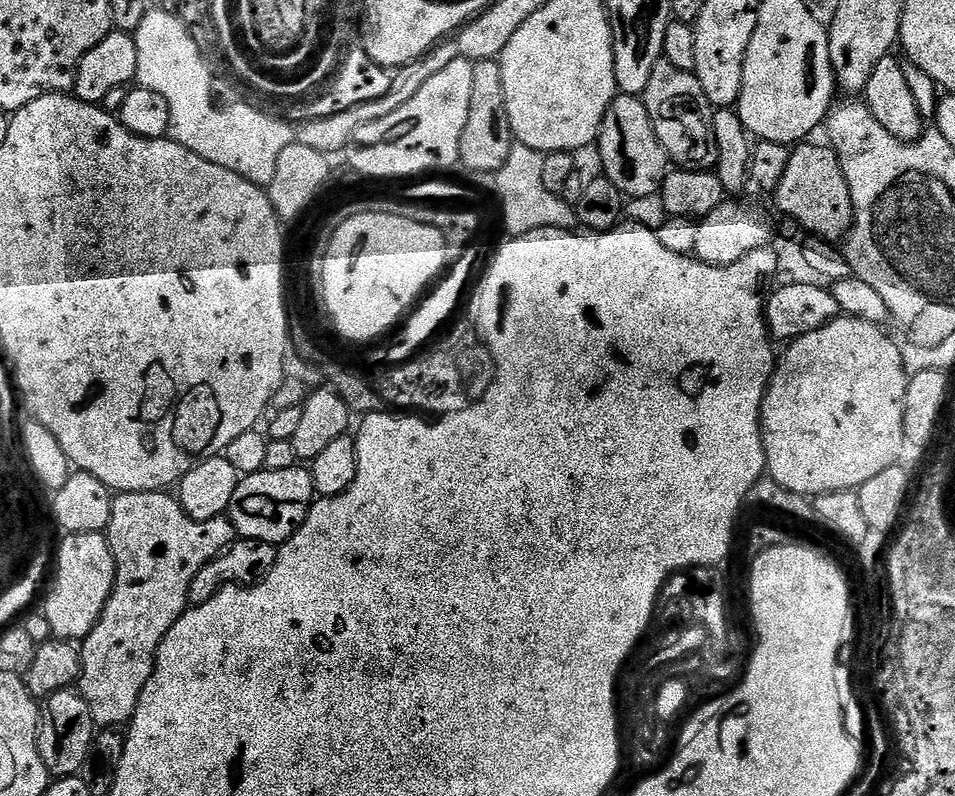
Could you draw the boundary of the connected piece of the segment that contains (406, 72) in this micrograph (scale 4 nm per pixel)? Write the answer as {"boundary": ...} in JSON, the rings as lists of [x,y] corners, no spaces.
{"boundary":[[[445,39],[427,52],[425,56],[421,56],[419,60],[413,60],[412,63],[405,64],[403,68],[399,69],[398,75],[393,79],[392,85],[386,94],[382,95],[382,98],[350,106],[349,109],[330,114],[329,117],[314,117],[299,121],[294,128],[295,143],[311,146],[312,149],[325,154],[343,153],[347,149],[348,140],[354,134],[354,130],[358,130],[358,126],[366,126],[366,122],[374,122],[378,118],[386,118],[386,114],[394,114],[394,110],[398,110],[398,106],[410,102],[410,98],[414,98],[414,94],[418,94],[418,90],[422,90],[422,86],[426,86],[426,82],[430,82],[430,78],[434,78],[434,74],[440,73],[444,67],[450,66],[450,62],[459,59],[461,59],[460,48],[455,39]]]}

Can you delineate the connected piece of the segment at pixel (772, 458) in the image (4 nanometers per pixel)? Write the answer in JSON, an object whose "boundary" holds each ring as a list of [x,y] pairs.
{"boundary":[[[839,315],[826,326],[814,330],[805,336],[799,336],[787,345],[788,348],[779,357],[772,380],[768,383],[768,392],[764,395],[764,405],[760,411],[760,422],[764,434],[764,463],[767,475],[778,486],[786,486],[794,494],[802,494],[815,498],[831,492],[851,492],[859,490],[870,478],[882,474],[882,470],[897,467],[900,455],[904,452],[904,411],[906,410],[906,390],[908,389],[909,373],[906,371],[900,347],[895,339],[881,325],[862,322],[853,316]]]}

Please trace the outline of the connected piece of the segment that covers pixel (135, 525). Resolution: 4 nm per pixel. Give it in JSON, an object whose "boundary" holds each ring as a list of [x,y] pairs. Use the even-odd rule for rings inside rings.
{"boundary":[[[167,491],[162,492],[121,492],[113,499],[112,513],[108,523],[107,537],[116,563],[116,581],[110,598],[102,610],[102,618],[90,630],[90,634],[80,644],[80,678],[78,691],[90,706],[92,721],[97,729],[120,728],[131,721],[140,701],[146,682],[156,665],[156,655],[162,646],[162,638],[170,634],[170,626],[178,622],[180,615],[188,611],[190,605],[190,582],[194,574],[206,566],[215,556],[225,552],[232,541],[237,539],[236,528],[224,516],[210,522],[198,522],[182,510],[179,499]]]}

